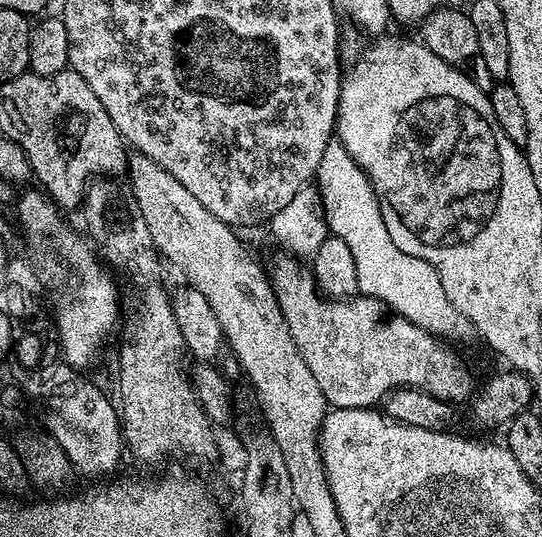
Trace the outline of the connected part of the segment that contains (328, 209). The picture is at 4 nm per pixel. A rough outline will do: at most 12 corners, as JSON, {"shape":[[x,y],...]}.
{"shape":[[331,140],[316,189],[358,289],[443,339],[472,327],[400,252],[368,176]]}

